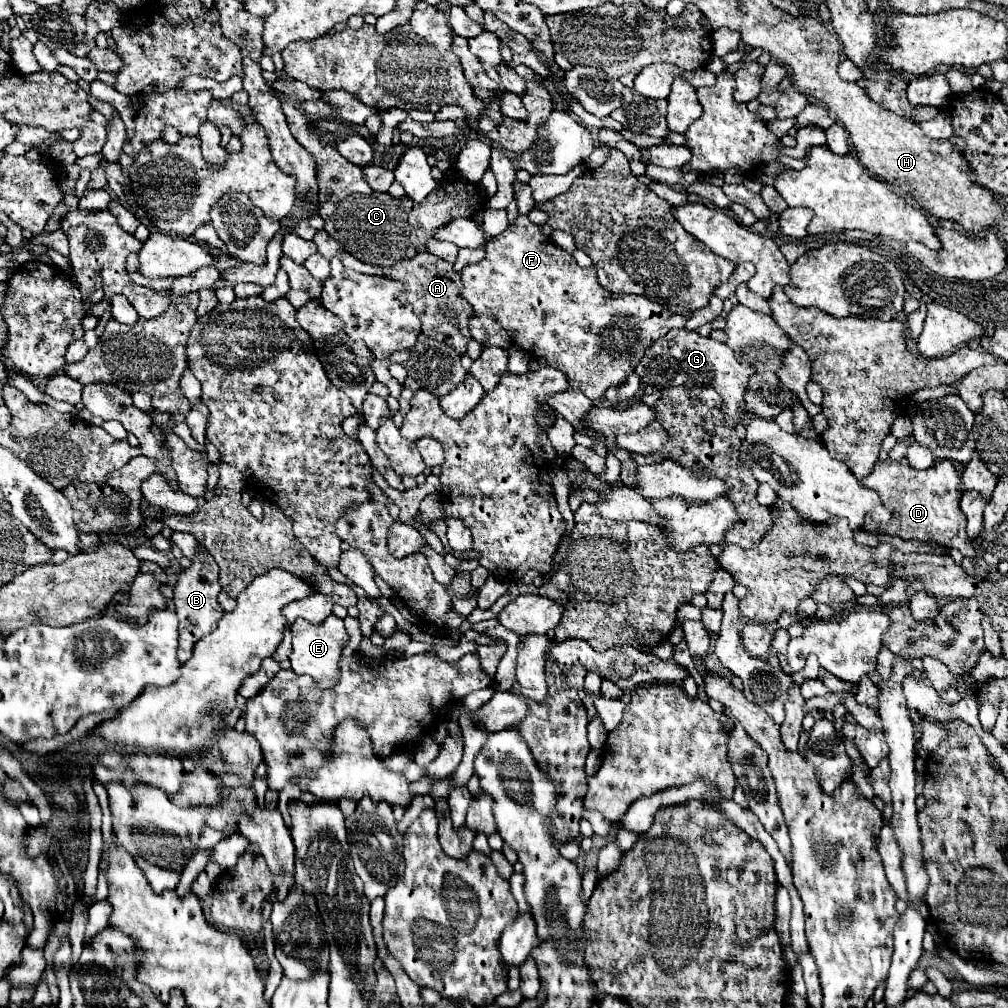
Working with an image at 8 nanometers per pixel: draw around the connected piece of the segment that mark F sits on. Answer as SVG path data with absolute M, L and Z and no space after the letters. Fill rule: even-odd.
M519 216L515 226L509 226L503 234L491 238L487 242L487 256L477 264L467 266L461 272L461 278L463 294L473 306L475 314L491 312L495 320L503 324L513 344L517 344L527 354L541 358L549 366L561 370L567 376L569 386L581 390L591 400L601 400L607 388L623 384L653 340L661 338L661 334L671 328L683 328L685 322L691 318L691 312L669 314L665 306L651 302L645 296L621 296L603 290L603 286L599 286L597 282L593 266L577 266L573 256L555 246L551 238L545 236L541 228L533 224L527 216Z

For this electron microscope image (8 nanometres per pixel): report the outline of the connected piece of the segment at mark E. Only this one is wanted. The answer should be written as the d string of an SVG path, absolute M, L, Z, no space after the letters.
M333 616L333 620L325 620L319 626L307 620L295 620L291 626L291 636L293 636L293 654L289 656L289 660L293 672L311 676L319 684L319 688L333 688L337 684L337 666L339 666L341 650L343 644L347 644L349 640L343 620Z

